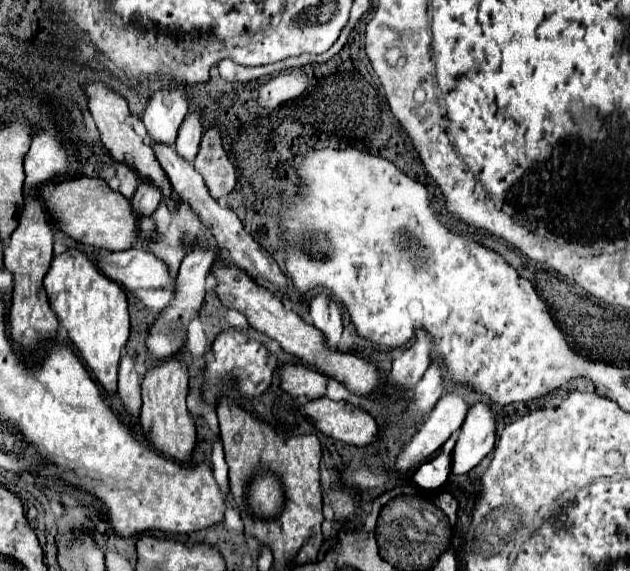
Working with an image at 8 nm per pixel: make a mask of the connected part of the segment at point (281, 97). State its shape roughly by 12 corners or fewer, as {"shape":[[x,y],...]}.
{"shape":[[280,73],[260,87],[260,105],[276,107],[300,97],[314,77]]}

